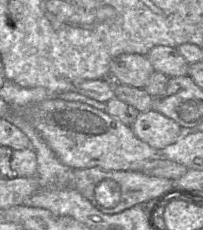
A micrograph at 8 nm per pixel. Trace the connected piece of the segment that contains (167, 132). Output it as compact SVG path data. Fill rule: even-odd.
M153 109L139 113L131 128L140 140L159 152L185 133L177 122Z

